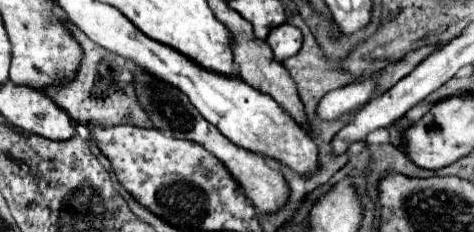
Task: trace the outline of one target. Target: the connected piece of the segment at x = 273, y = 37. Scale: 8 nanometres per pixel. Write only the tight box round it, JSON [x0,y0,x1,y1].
[267,23,303,61]

